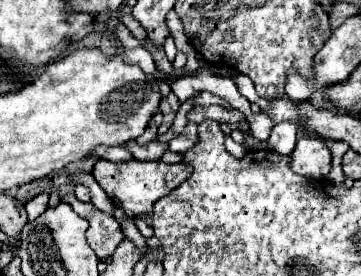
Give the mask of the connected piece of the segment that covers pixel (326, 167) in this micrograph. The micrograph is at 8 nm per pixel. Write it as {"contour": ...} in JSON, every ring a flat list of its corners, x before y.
{"contour":[[300,135,296,149,290,155,290,169,296,175,324,179,330,171,330,149,316,137]]}

